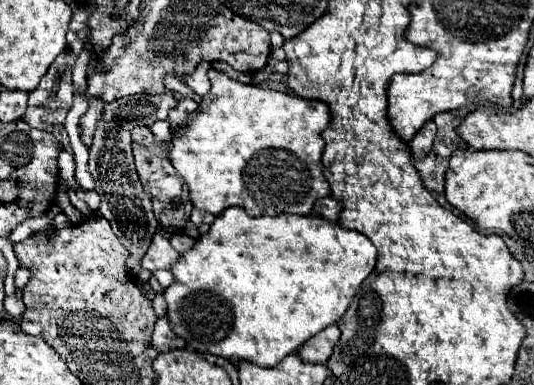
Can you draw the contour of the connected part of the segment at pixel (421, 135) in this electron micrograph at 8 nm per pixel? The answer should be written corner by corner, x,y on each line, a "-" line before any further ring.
427,121
427,123
421,127
421,131
411,139
409,149
411,149
411,155
413,155
415,159
421,159
421,157
425,157
425,155
431,151
435,133
437,133
435,123
433,123
433,121

